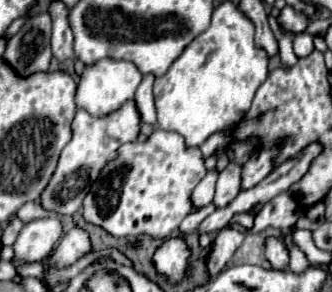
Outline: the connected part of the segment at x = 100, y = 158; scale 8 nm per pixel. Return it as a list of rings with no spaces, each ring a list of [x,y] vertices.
[[[127,101],[121,109],[117,109],[115,113],[107,117],[93,117],[85,109],[77,109],[73,123],[71,123],[73,137],[63,147],[59,161],[57,161],[57,169],[51,175],[51,181],[47,183],[47,189],[43,189],[39,197],[39,205],[55,215],[73,215],[81,207],[89,185],[99,177],[101,167],[107,161],[115,159],[117,149],[123,143],[137,139],[139,125],[141,125],[141,119],[139,119],[139,113],[133,101]]]

